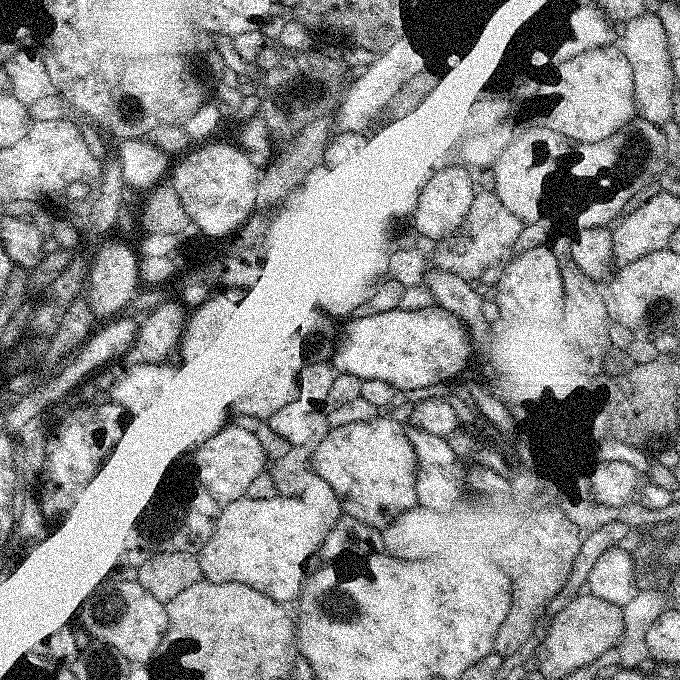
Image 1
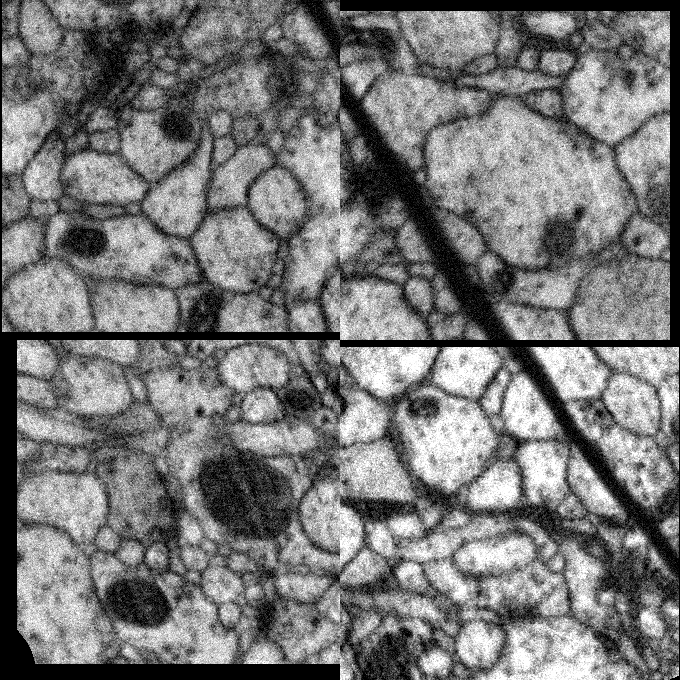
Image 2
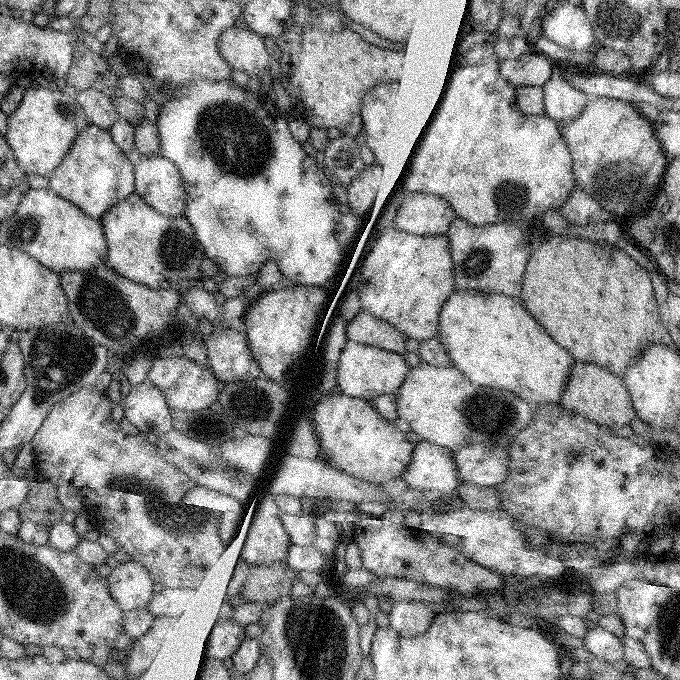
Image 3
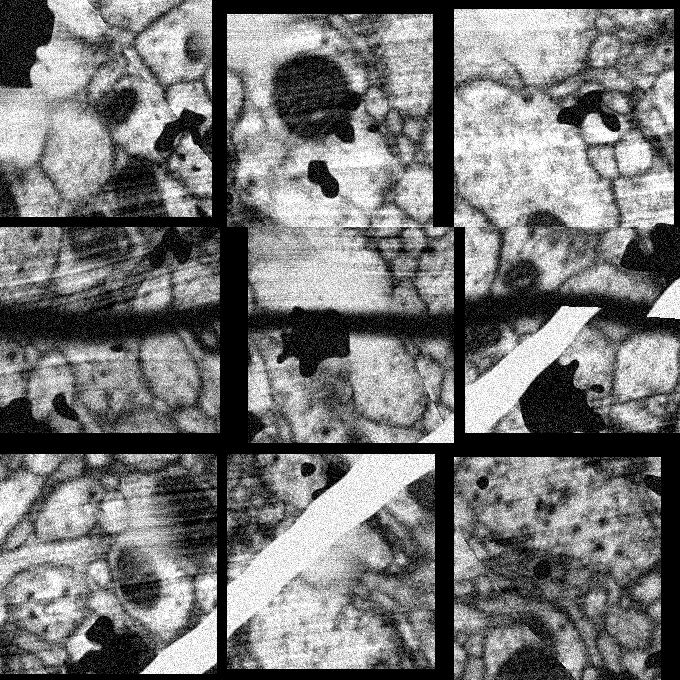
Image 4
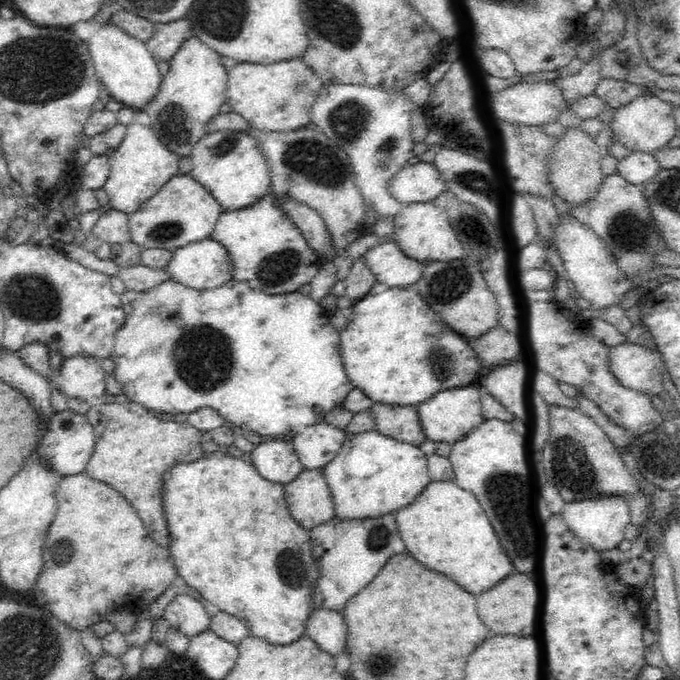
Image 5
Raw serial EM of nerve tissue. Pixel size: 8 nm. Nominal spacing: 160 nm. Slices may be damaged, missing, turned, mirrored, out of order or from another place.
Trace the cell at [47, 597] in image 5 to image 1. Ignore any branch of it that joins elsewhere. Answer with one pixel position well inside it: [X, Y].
[586, 628]

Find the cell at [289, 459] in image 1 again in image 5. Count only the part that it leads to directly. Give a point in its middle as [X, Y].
[402, 423]

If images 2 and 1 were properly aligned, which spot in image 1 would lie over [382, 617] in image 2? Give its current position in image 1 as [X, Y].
[122, 190]

